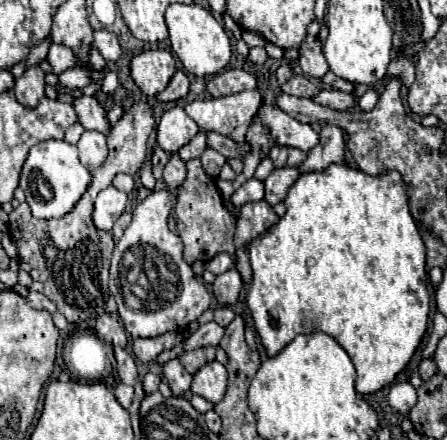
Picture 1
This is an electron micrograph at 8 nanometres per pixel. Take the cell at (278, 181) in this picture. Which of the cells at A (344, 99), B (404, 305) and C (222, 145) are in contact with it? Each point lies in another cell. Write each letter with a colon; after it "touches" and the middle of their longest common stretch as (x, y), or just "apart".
A: apart
B: touches (290, 187)
C: apart

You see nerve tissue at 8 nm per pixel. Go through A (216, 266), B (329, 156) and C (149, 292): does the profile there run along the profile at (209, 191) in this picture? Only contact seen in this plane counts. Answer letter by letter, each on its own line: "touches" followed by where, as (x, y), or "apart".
A: touches (217, 254)
B: apart
C: touches (182, 249)

